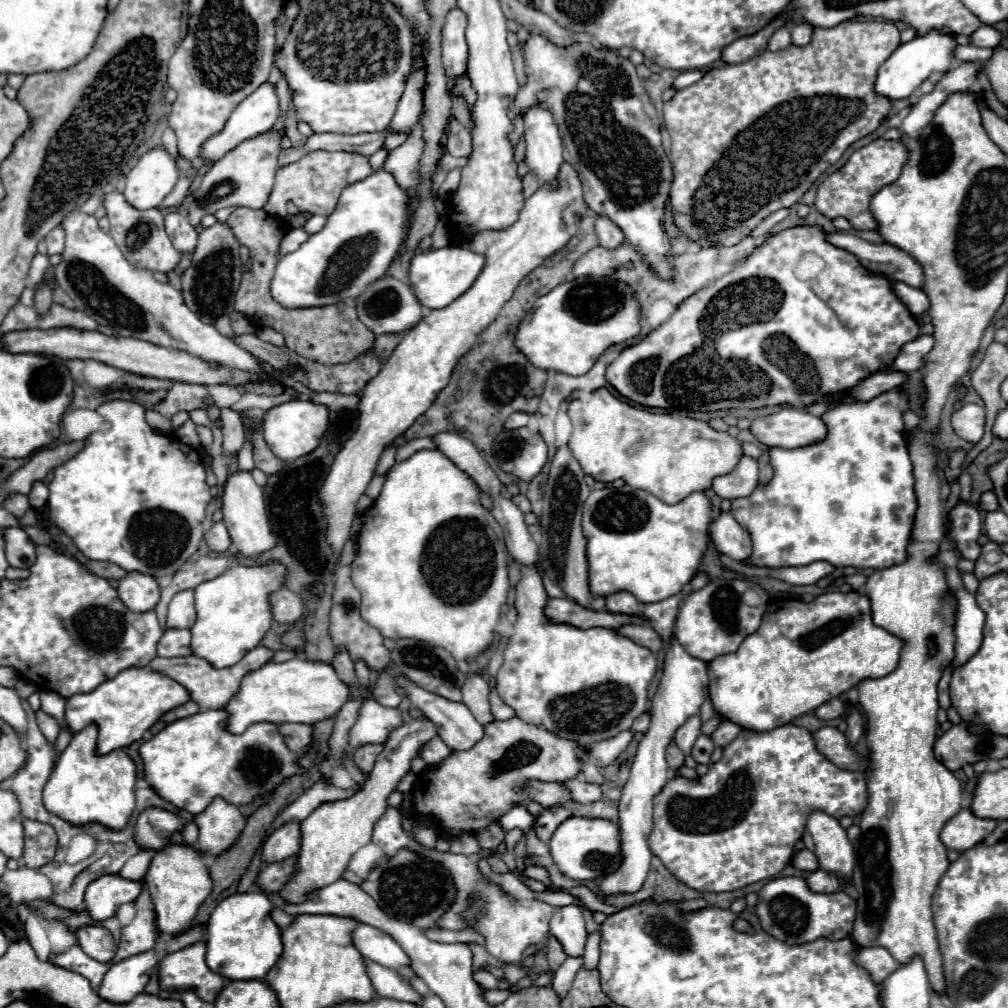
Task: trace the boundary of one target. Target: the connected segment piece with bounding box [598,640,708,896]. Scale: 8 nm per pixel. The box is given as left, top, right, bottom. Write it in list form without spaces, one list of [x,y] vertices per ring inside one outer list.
[[[672,640],[666,662],[664,662],[664,674],[658,686],[658,692],[654,700],[650,702],[650,714],[652,722],[646,730],[644,738],[638,744],[638,752],[634,756],[634,764],[630,770],[630,778],[622,790],[620,798],[620,840],[622,840],[622,854],[624,862],[618,872],[606,876],[600,880],[600,892],[604,896],[616,896],[616,894],[634,894],[642,888],[646,874],[650,870],[650,858],[652,852],[648,848],[648,832],[652,830],[652,798],[664,788],[668,782],[668,764],[666,764],[666,748],[670,746],[676,728],[688,720],[688,716],[698,714],[700,706],[708,694],[708,664],[692,658],[676,640]]]

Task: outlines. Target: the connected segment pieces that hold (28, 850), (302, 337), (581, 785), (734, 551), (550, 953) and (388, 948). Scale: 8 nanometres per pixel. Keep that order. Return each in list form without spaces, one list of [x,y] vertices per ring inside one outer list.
[[[24,820],[24,864],[40,868],[52,862],[56,852],[56,832],[50,824],[38,820]]]
[[[236,208],[226,220],[226,224],[232,228],[238,242],[250,250],[248,266],[242,276],[242,284],[236,292],[236,312],[244,314],[258,328],[272,328],[280,332],[286,340],[286,346],[298,356],[326,366],[352,362],[354,358],[362,356],[372,348],[376,336],[356,318],[354,306],[340,302],[314,308],[284,308],[282,304],[276,304],[276,300],[272,300],[270,282],[280,258],[280,244],[286,236],[286,228],[278,218],[268,216],[264,210]]]
[[[580,778],[566,780],[566,782],[564,782],[564,788],[568,788],[568,790],[570,790],[572,800],[582,802],[582,804],[596,802],[596,800],[600,800],[600,796],[602,796],[602,792],[600,792],[600,786],[598,786],[598,784],[590,784],[590,782],[580,780]]]
[[[722,512],[720,518],[716,518],[712,522],[710,538],[722,554],[726,554],[738,562],[746,562],[752,554],[752,540],[748,536],[748,530],[742,528],[732,518],[732,514]]]
[[[548,934],[546,940],[544,940],[544,948],[546,948],[546,958],[548,958],[550,970],[558,970],[560,964],[568,958],[568,954],[566,954],[564,948],[562,948],[562,944],[560,944],[554,936]]]
[[[360,924],[354,930],[354,946],[364,958],[382,964],[390,970],[410,966],[404,948],[400,948],[400,944],[396,944],[396,940],[392,940],[392,936],[388,936],[386,932],[380,932],[378,928],[372,928],[368,924]]]

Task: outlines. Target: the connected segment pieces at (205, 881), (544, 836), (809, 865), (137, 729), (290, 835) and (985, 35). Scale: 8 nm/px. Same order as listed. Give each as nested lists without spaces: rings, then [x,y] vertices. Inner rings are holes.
[[[182,842],[182,844],[168,844],[154,854],[146,874],[146,886],[150,890],[156,908],[158,930],[164,934],[180,934],[190,928],[198,912],[198,906],[212,892],[212,878],[204,862],[204,856],[194,846]]]
[[[564,806],[546,808],[546,810],[538,816],[538,820],[536,820],[536,824],[534,824],[536,836],[538,836],[542,842],[550,842],[552,834],[556,832],[556,828],[558,828],[566,818],[570,818],[570,816],[572,816],[572,810],[568,810],[568,808],[564,808]]]
[[[806,848],[796,854],[796,858],[792,860],[792,864],[794,864],[798,870],[808,870],[808,872],[814,872],[814,870],[818,868],[816,856],[814,856],[810,850],[806,850]]]
[[[128,668],[116,678],[100,684],[94,692],[76,694],[66,700],[66,722],[72,732],[80,732],[90,722],[98,724],[98,754],[108,754],[126,748],[140,740],[142,734],[168,710],[174,710],[190,700],[188,690],[152,668]]]
[[[290,820],[288,824],[282,824],[266,838],[262,846],[262,858],[266,862],[280,862],[288,856],[294,856],[298,850],[300,850],[300,822]]]
[[[980,26],[970,36],[970,42],[980,48],[996,48],[996,46],[1002,46],[1002,38],[1004,38],[1004,34],[1000,30],[996,30],[994,26]]]

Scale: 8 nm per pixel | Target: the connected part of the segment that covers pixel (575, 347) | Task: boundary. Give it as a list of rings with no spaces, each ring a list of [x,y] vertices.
[[[614,278],[582,284],[564,282],[534,302],[532,310],[518,326],[514,344],[532,364],[536,364],[536,368],[582,376],[606,348],[640,334],[638,318],[640,306],[632,288]]]

